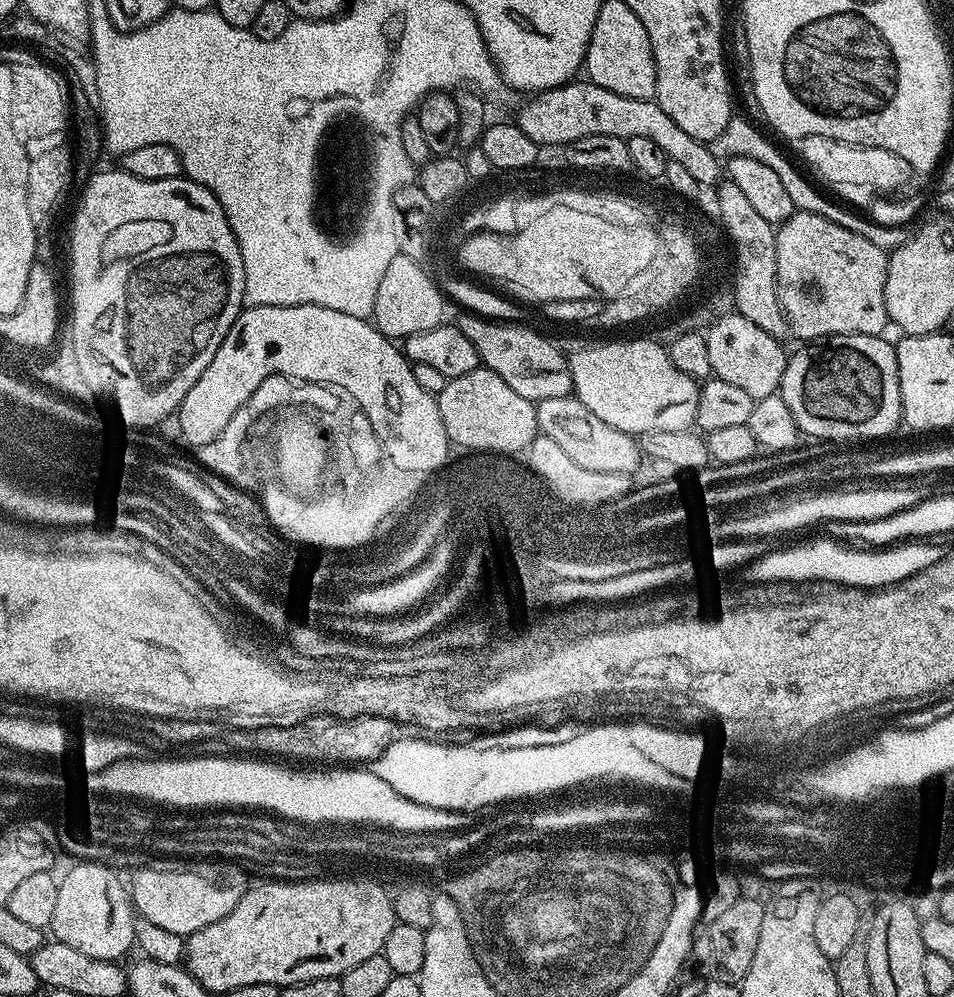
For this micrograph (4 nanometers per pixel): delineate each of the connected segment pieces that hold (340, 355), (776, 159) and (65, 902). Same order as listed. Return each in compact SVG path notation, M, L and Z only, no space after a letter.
M295 304L294 306L245 307L236 316L222 346L210 358L210 366L182 398L178 409L180 422L179 439L192 444L193 449L204 443L214 442L230 418L234 418L248 399L255 397L260 390L262 378L268 372L296 372L296 376L312 376L312 380L336 380L344 384L348 392L353 392L356 400L368 408L372 416L372 428L380 442L383 455L394 458L405 470L412 474L418 468L422 474L432 474L449 463L448 431L442 422L439 399L433 393L422 390L414 379L412 364L405 358L403 351L387 336L381 334L376 325L368 320L359 320L338 310L323 308L317 304Z
M733 115L732 121L726 126L726 130L722 130L720 137L714 141L715 151L725 157L745 156L746 158L754 158L758 162L763 162L765 166L770 166L770 170L775 170L778 173L778 179L786 186L786 190L790 194L790 202L794 202L797 210L813 212L822 218L830 218L830 222L838 222L838 226L846 226L846 230L854 230L854 234L862 234L862 238L870 238L870 242L874 242L874 246L879 248L891 250L900 245L900 226L877 224L876 221L869 220L867 215L853 210L847 203L837 202L831 195L825 194L803 171L800 173L751 123L755 124L743 115Z
M83 863L74 865L65 876L59 877L58 903L54 906L51 935L95 960L119 961L119 956L133 951L136 942L137 917L129 889L108 866Z

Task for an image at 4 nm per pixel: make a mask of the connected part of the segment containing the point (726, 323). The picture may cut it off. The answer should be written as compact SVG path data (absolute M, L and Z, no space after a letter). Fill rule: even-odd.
M735 310L728 312L707 329L706 339L710 350L712 376L715 379L731 382L733 386L746 390L753 402L779 393L786 363L785 345L766 334L766 330L754 326L750 318L741 316Z

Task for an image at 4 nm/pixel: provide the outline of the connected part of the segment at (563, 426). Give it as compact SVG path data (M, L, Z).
M571 395L553 400L541 400L536 404L536 427L539 435L554 438L562 451L570 454L578 466L586 470L606 470L632 474L642 464L642 453L639 443L629 433L618 430L614 426L606 426L598 414L586 410L582 402Z

